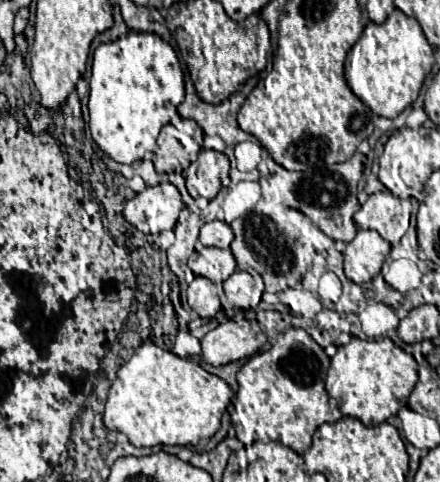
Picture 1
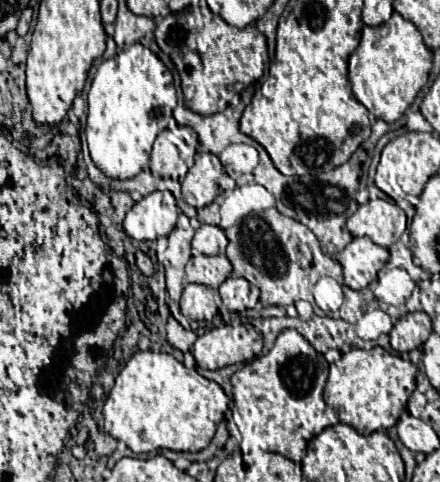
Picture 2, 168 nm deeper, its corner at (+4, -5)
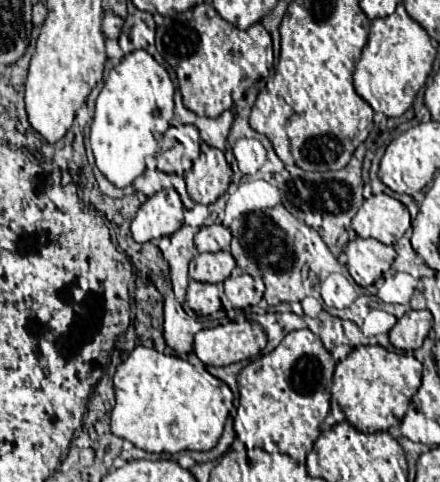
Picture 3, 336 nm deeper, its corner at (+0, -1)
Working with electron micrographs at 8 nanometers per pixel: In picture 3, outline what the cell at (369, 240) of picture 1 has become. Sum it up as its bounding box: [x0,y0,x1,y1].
[344,238,396,288]

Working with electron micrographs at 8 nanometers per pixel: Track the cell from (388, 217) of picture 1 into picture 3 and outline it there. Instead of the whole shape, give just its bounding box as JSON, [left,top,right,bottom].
[352,194,410,244]

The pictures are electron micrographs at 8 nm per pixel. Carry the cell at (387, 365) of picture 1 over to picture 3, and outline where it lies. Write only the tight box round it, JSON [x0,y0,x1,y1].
[330,346,422,432]

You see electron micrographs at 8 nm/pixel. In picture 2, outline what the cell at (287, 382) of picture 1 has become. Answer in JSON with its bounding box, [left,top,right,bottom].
[232,328,338,464]

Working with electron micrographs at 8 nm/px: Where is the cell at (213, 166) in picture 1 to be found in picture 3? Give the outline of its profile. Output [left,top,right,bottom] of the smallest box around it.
[186,146,233,206]

